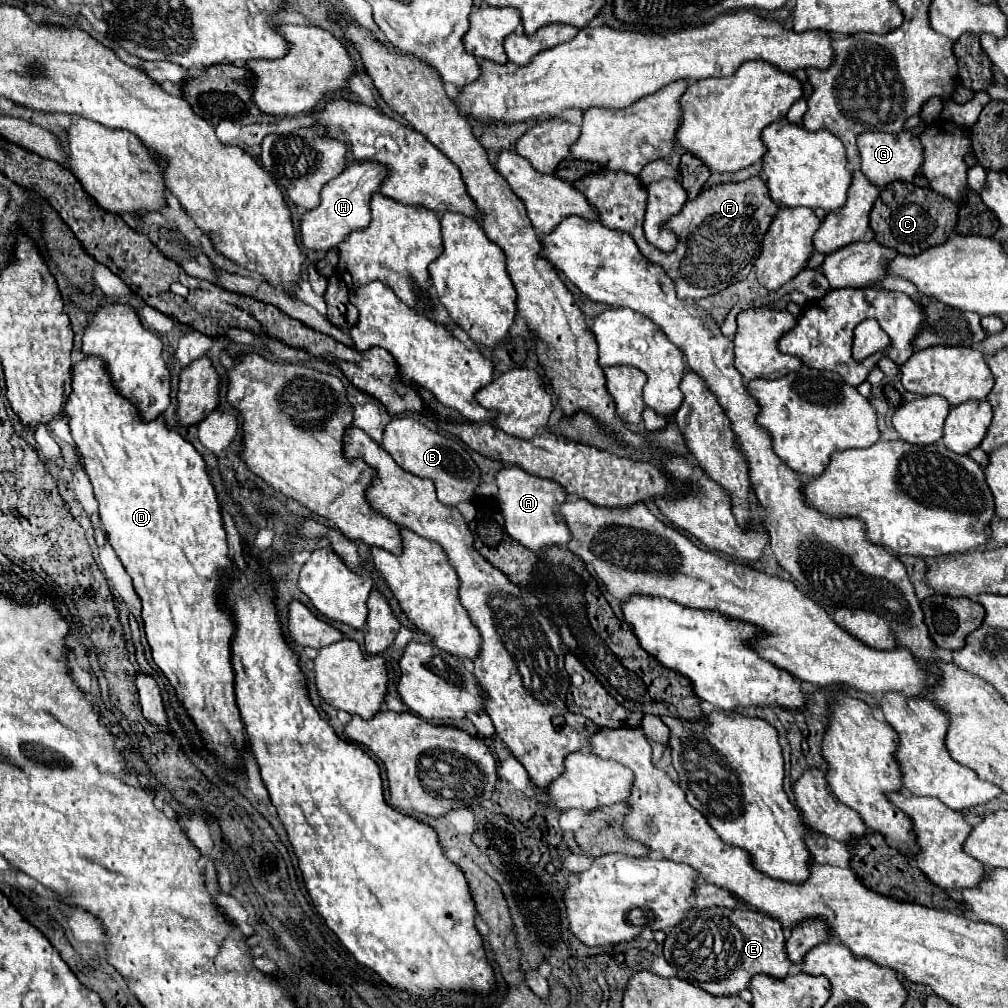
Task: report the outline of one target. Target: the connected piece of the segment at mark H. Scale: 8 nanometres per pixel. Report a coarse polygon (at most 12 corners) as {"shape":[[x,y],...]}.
{"shape":[[377,162],[347,164],[301,216],[309,250],[331,250],[371,220],[385,180]]}

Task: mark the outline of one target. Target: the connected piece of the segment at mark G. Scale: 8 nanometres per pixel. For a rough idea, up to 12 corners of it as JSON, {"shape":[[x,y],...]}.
{"shape":[[909,130],[857,136],[861,172],[879,188],[913,182],[923,146]]}

